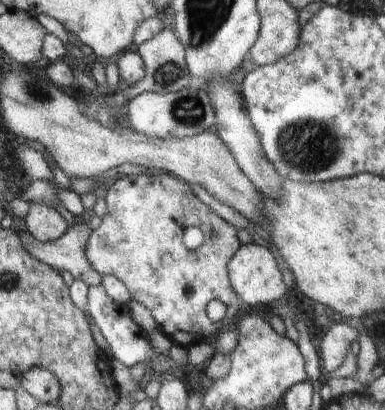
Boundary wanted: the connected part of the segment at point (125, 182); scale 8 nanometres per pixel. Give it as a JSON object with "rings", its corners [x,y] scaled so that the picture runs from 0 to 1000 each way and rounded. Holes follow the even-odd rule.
{"rings":[[[431,420],[306,427],[275,446],[270,483],[278,517],[262,529],[257,554],[236,568],[223,602],[223,622],[257,671],[304,673],[330,698],[340,729],[361,734],[392,759],[408,798],[449,837],[470,827],[483,827],[491,837],[532,834],[579,798],[610,800],[626,778],[621,754],[634,734],[626,734],[626,724],[616,724],[597,676],[590,676],[590,637],[626,607],[618,563],[608,554],[512,483],[486,444]],[[496,549],[512,549],[530,573],[530,590],[509,612],[491,610],[470,576],[470,563]],[[551,563],[564,573],[553,588],[548,588]],[[548,729],[569,729],[587,749],[587,771],[571,785],[548,783],[532,759]]]}

